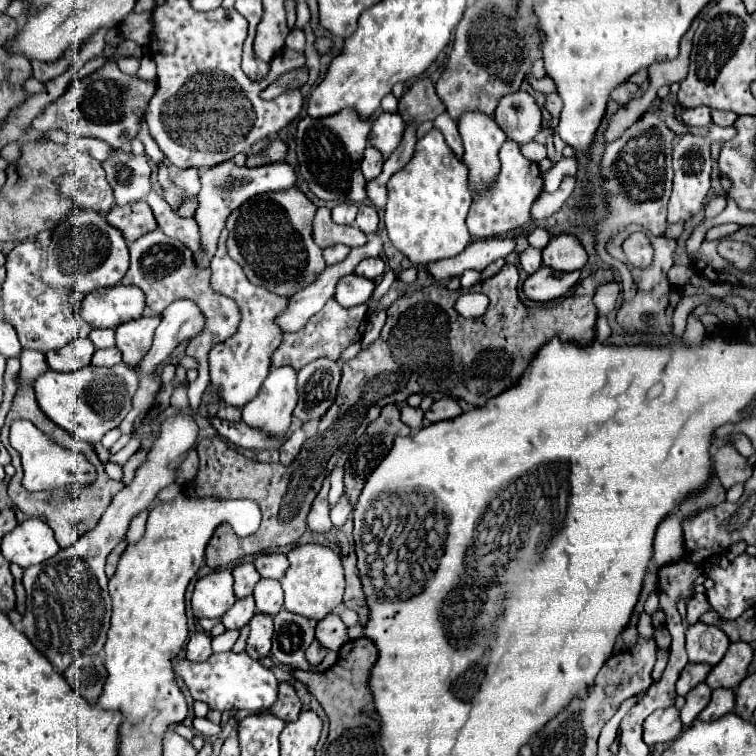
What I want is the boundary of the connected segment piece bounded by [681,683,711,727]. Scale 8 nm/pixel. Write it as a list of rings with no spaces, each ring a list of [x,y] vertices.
[[[699,683],[695,689],[691,689],[687,693],[685,705],[681,709],[681,721],[683,721],[685,727],[689,727],[695,721],[699,711],[703,711],[707,707],[709,699],[711,699],[711,689],[709,689],[707,683]]]

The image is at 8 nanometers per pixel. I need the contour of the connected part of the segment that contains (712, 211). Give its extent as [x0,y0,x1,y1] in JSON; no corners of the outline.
[705,196,726,219]

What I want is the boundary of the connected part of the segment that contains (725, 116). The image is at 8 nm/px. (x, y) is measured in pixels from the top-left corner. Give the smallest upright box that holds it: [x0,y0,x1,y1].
[711,111,737,127]

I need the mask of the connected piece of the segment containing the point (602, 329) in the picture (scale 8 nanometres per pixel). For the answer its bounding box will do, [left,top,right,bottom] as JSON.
[596,317,612,343]

